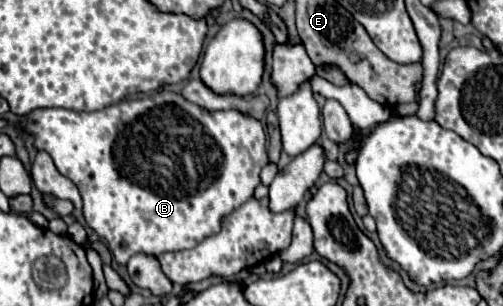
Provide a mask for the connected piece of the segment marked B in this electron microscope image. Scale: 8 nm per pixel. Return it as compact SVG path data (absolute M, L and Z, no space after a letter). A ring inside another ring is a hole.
M163 92L163 104L157 104L155 98L147 96L147 98L137 98L137 100L123 100L119 104L113 104L113 106L97 110L97 112L75 112L75 110L65 110L65 108L39 108L39 110L33 110L25 116L23 130L35 138L33 146L37 150L45 150L53 158L55 168L79 188L79 194L83 198L83 214L85 214L87 226L99 238L103 238L107 242L107 246L113 254L113 260L121 266L125 266L133 254L145 252L145 254L159 256L163 252L195 248L207 236L217 234L221 230L223 218L229 216L233 210L237 210L243 202L247 202L253 196L253 190L259 184L259 172L269 162L267 138L265 138L261 122L253 122L253 118L245 118L243 114L237 114L237 110L209 112L209 110L185 100L177 92ZM121 242L125 242L127 248L121 248Z

